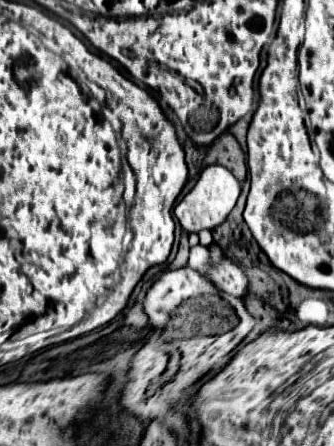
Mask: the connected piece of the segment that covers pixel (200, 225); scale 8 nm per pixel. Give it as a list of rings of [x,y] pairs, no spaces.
[[[209,165],[201,171],[195,187],[177,203],[175,215],[187,233],[197,233],[201,229],[213,229],[215,225],[221,225],[227,219],[227,215],[237,203],[239,193],[241,193],[241,185],[227,167]]]

